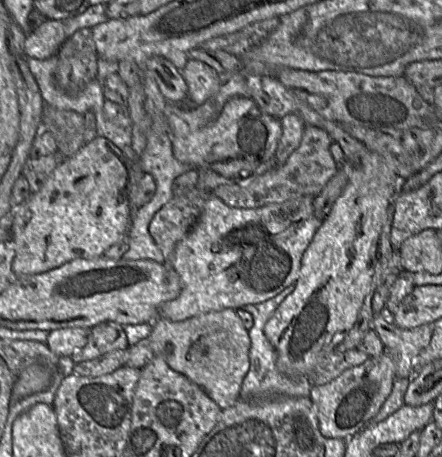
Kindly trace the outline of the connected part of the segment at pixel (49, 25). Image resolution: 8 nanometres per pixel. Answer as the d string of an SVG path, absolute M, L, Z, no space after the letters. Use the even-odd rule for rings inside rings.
M47 20L27 35L23 54L26 58L44 60L56 55L67 39L63 21Z

